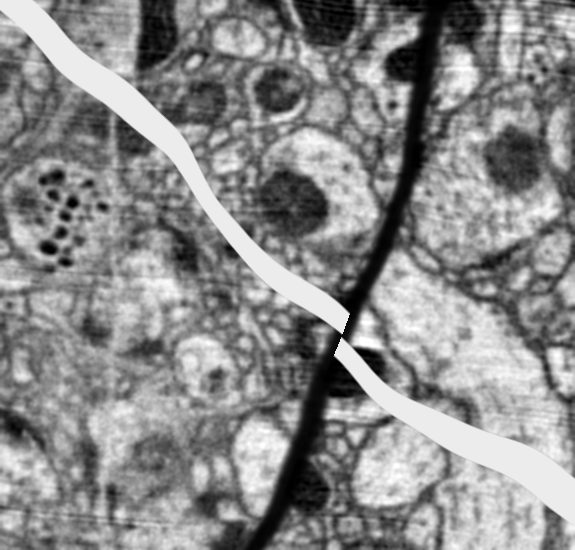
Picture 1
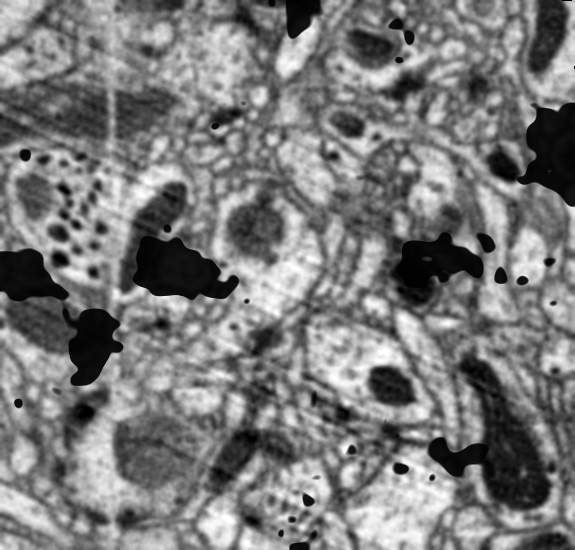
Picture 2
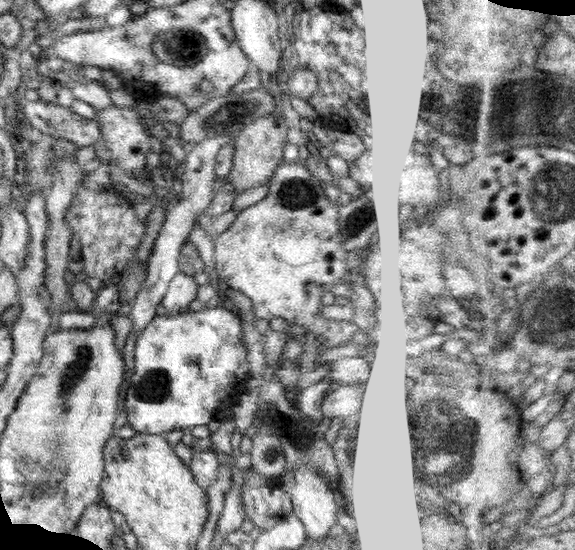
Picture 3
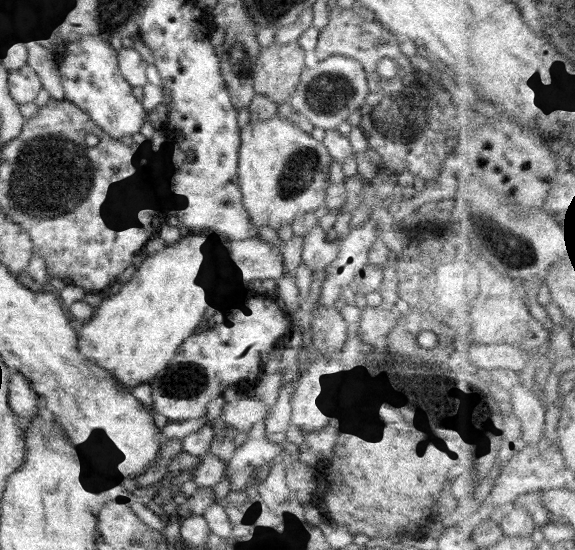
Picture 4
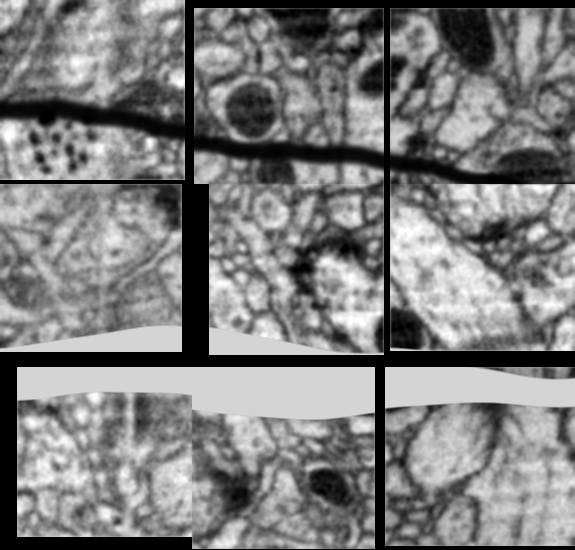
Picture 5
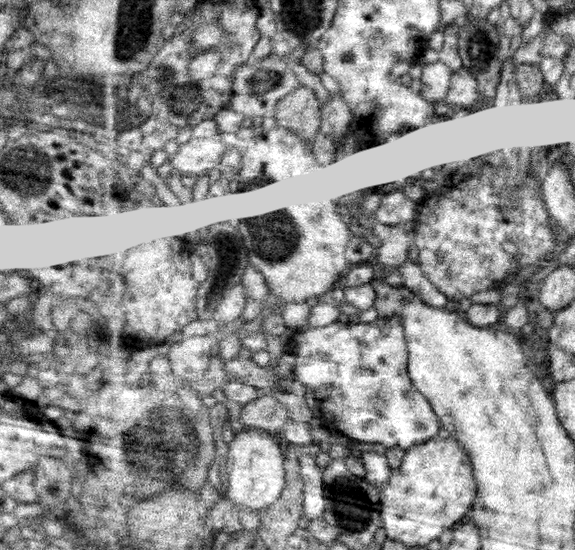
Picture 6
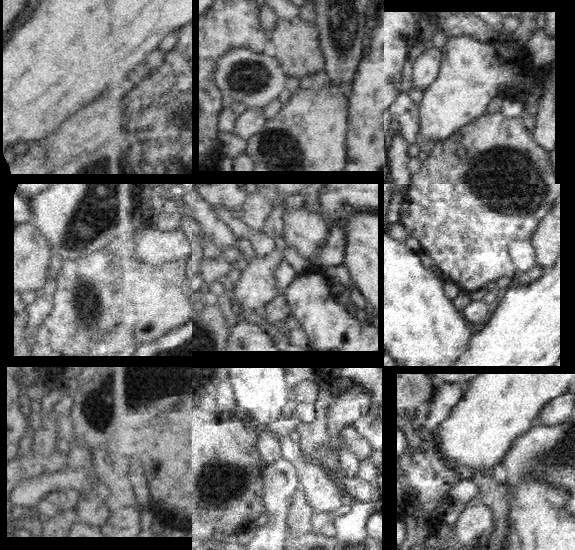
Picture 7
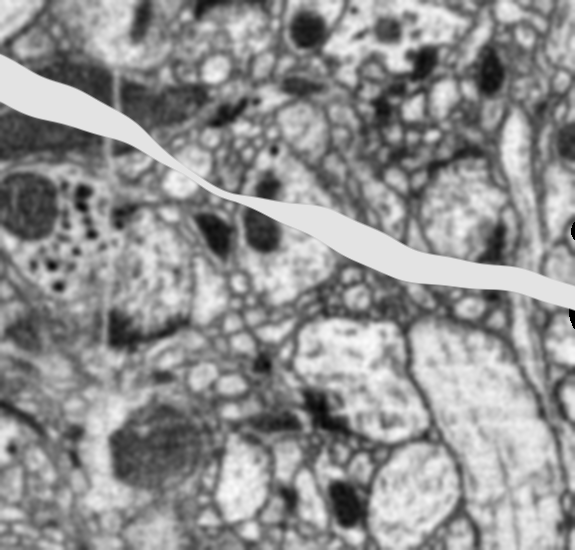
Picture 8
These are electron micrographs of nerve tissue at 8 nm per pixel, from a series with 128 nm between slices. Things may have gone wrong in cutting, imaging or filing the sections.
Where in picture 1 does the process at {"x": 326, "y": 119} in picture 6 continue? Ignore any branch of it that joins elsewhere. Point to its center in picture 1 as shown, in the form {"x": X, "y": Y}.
{"x": 365, "y": 115}

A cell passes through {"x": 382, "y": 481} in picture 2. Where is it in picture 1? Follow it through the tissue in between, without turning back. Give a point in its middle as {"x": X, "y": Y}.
{"x": 403, "y": 460}

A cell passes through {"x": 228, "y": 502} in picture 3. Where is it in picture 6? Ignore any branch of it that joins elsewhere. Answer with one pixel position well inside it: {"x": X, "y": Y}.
{"x": 315, "y": 502}

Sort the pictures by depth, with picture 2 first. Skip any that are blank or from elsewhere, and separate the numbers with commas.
2, 3, 8, 6, 1, 5, 4, 7

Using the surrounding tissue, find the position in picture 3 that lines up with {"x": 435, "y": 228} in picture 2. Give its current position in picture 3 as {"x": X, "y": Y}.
{"x": 115, "y": 229}

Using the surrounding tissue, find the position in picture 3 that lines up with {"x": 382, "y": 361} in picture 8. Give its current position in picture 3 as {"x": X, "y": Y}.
{"x": 161, "y": 356}

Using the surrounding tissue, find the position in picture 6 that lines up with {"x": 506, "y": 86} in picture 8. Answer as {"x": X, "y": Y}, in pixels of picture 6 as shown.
{"x": 496, "y": 83}

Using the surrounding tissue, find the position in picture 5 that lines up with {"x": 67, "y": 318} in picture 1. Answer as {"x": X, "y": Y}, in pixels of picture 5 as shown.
{"x": 58, "y": 257}

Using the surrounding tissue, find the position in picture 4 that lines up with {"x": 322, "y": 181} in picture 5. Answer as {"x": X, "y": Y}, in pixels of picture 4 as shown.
{"x": 255, "y": 216}

